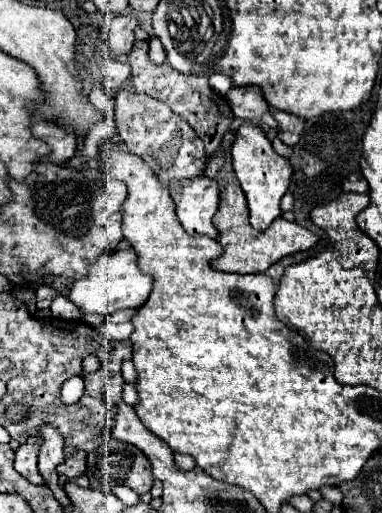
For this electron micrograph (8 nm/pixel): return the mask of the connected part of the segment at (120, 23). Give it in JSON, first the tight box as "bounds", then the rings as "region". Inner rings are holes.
{"bounds":[108,16,136,58],"region":[[[116,16],[110,24],[110,36],[108,36],[108,48],[114,58],[128,56],[134,44],[134,28],[136,20],[132,16]]]}

